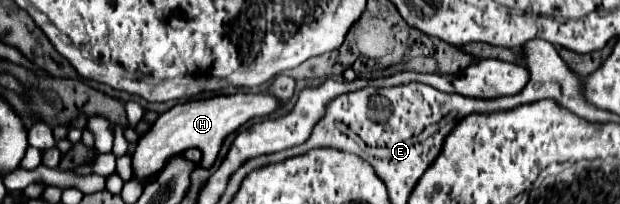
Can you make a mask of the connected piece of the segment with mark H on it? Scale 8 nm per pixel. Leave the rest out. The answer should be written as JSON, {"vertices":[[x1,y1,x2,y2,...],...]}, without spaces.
{"vertices":[[234,94,234,96,214,96,208,100,196,100,186,104,176,104,168,112,160,114,152,128,138,140,136,152,132,156,134,178,146,180,164,168,164,162,188,148,198,148,202,152,202,166,210,168,218,156,218,150,228,134,238,130,250,118,272,114,280,102,270,94]]}

